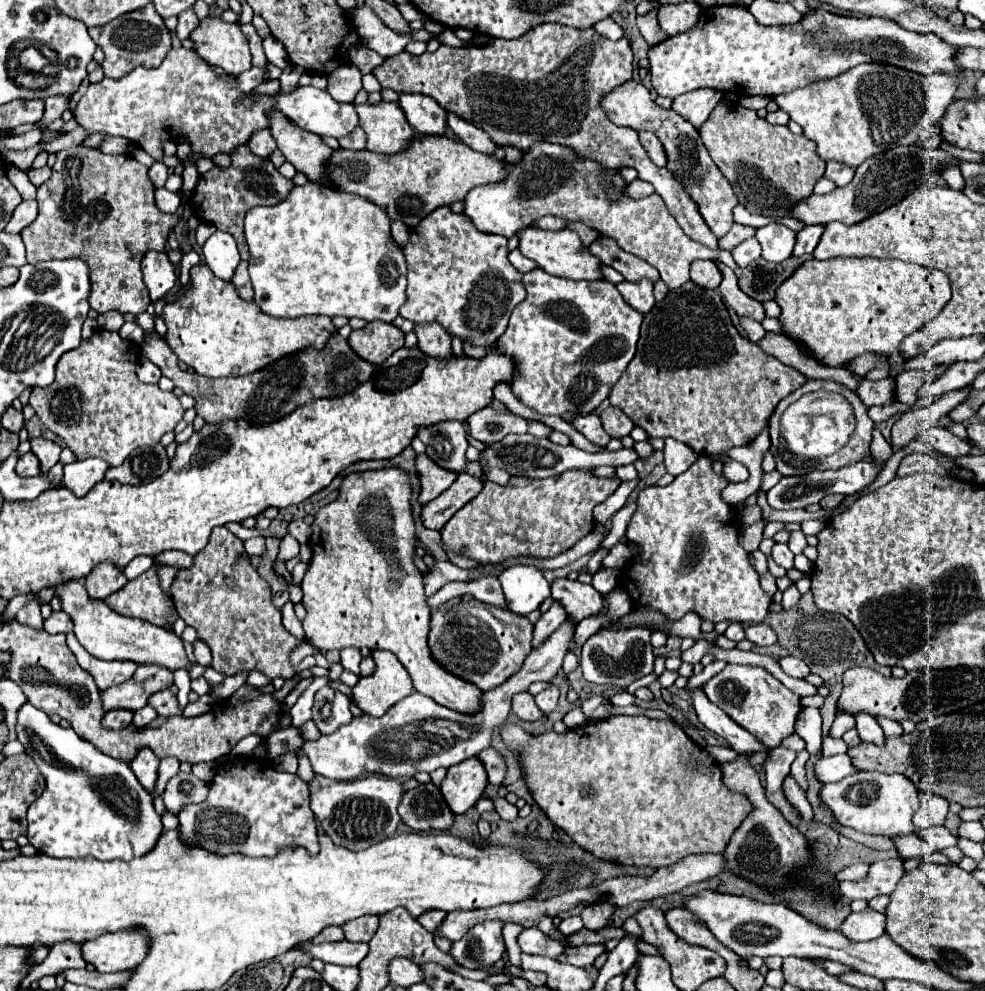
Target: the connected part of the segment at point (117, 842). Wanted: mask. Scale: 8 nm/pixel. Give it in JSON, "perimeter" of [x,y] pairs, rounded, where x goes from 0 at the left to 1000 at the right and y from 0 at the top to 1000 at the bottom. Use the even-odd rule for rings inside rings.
{"perimeter":[[[25,708],[17,718],[15,731],[17,747],[25,753],[25,759],[34,763],[40,777],[44,779],[48,793],[42,805],[34,809],[27,819],[27,846],[38,856],[38,860],[54,864],[54,866],[84,866],[94,864],[98,868],[135,868],[145,864],[155,856],[159,844],[165,838],[163,823],[155,815],[155,803],[141,791],[131,771],[125,767],[117,767],[105,759],[101,759],[94,751],[82,747],[74,735],[62,735],[54,731],[50,723],[29,708]],[[38,751],[48,753],[60,773],[54,773],[42,765],[36,757]],[[109,783],[123,783],[123,789],[139,799],[139,823],[129,825],[119,819],[109,807],[101,801],[101,791]]]}

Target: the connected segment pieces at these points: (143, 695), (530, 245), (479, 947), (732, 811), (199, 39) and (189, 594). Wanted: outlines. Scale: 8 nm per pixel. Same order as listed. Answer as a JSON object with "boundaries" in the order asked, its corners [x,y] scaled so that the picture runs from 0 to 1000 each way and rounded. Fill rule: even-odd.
{"boundaries":[[[[161,670],[141,672],[135,684],[131,684],[127,690],[103,698],[105,714],[107,718],[115,714],[129,714],[137,718],[149,710],[155,698],[168,696],[174,690],[176,690],[176,678],[172,678],[172,674],[163,674]]],[[[535,228],[527,236],[527,252],[533,260],[539,260],[545,264],[545,268],[561,279],[580,281],[580,283],[608,283],[610,276],[610,262],[598,254],[598,250],[592,250],[588,238],[580,232],[549,232]]],[[[496,928],[478,936],[468,949],[458,953],[456,965],[470,977],[492,979],[511,967],[513,951],[509,945],[511,930]]],[[[649,720],[649,723],[622,723],[622,725],[616,725],[616,727],[608,727],[608,729],[594,729],[594,731],[580,735],[572,741],[565,741],[563,737],[555,737],[547,743],[533,739],[529,733],[511,731],[509,733],[509,747],[515,751],[515,755],[523,763],[523,767],[529,775],[529,785],[531,785],[535,797],[539,799],[541,807],[545,809],[545,813],[555,821],[555,825],[565,836],[570,836],[578,846],[582,846],[582,850],[586,850],[586,854],[590,854],[592,858],[596,858],[598,862],[602,862],[608,868],[626,870],[626,872],[632,872],[632,874],[647,874],[647,876],[649,874],[673,876],[673,874],[689,870],[691,866],[695,866],[699,862],[734,860],[736,854],[740,852],[742,842],[752,834],[752,827],[756,827],[756,823],[760,823],[760,819],[764,815],[756,801],[742,799],[734,791],[732,775],[726,773],[728,769],[722,765],[722,761],[716,755],[712,755],[710,751],[706,751],[687,731],[683,731],[683,727],[665,727],[665,725],[657,725],[653,720]]],[[[210,16],[192,40],[198,44],[204,61],[226,69],[230,75],[243,75],[255,69],[255,52],[243,24],[226,22],[224,16]]],[[[220,531],[214,537],[212,549],[198,561],[198,569],[192,575],[182,575],[176,591],[174,591],[176,607],[180,620],[200,636],[200,644],[208,648],[216,662],[216,674],[226,682],[239,682],[243,678],[267,678],[273,686],[289,684],[295,686],[299,682],[297,670],[293,668],[293,660],[306,650],[297,644],[285,630],[285,618],[277,612],[277,601],[273,589],[261,579],[261,575],[253,569],[253,563],[247,561],[247,547],[235,539],[228,531]]]]}

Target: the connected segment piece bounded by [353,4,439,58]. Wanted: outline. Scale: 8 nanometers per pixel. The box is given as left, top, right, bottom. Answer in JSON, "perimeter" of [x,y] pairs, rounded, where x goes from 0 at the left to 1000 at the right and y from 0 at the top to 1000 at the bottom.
{"perimeter":[[[373,4],[360,8],[358,26],[366,36],[366,44],[381,50],[389,59],[405,54],[415,40],[429,40],[429,42],[436,42],[440,38],[446,40],[446,34],[438,34],[434,30],[421,30],[417,34],[403,34],[397,28],[393,28],[385,20],[385,16],[379,12],[379,8]]]}

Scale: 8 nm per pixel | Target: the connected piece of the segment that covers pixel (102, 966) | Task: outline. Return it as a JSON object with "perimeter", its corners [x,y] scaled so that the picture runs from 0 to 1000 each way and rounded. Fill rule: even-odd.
{"perimeter":[[[125,938],[103,942],[96,949],[82,953],[84,969],[94,973],[98,981],[123,981],[137,977],[151,959],[147,940]]]}

